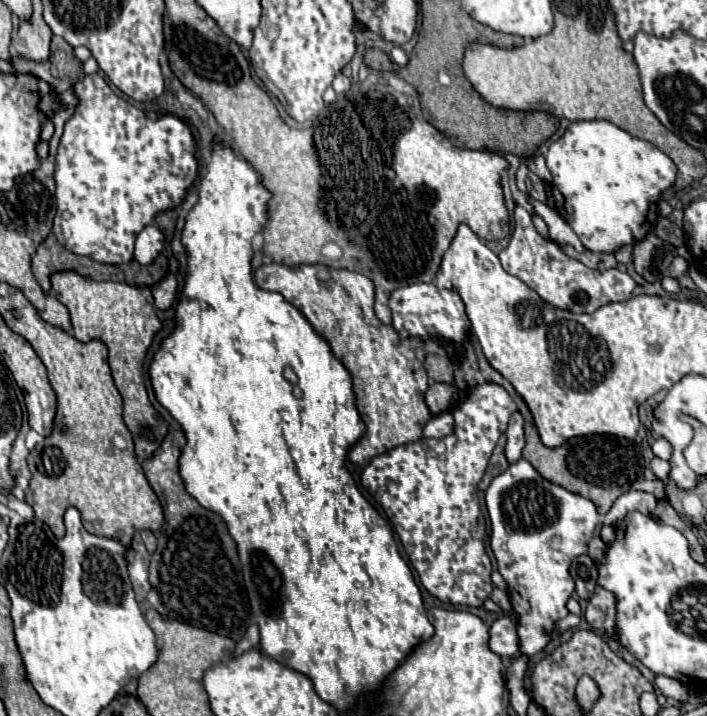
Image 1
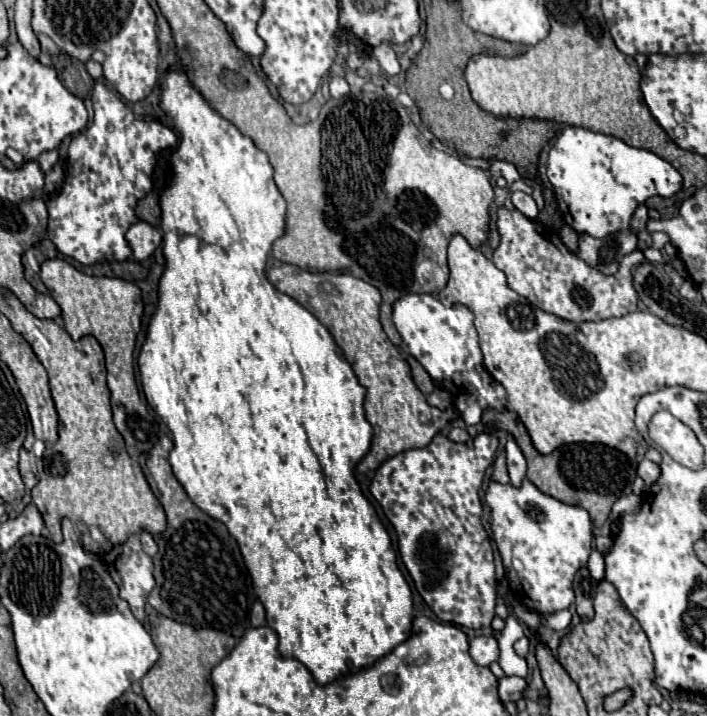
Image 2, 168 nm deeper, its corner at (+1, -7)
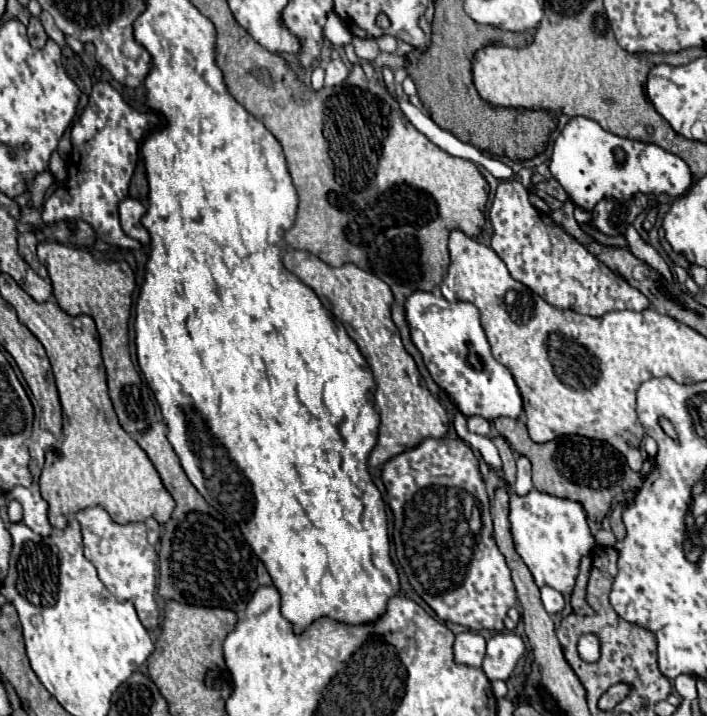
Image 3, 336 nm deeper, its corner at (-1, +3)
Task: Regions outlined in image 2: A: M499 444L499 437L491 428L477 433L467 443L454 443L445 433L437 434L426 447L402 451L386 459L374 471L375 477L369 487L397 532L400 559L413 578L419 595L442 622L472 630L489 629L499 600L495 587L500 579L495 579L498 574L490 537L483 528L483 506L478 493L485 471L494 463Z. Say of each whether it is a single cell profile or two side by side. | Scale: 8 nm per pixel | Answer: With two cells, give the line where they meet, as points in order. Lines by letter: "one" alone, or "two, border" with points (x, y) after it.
A: one

